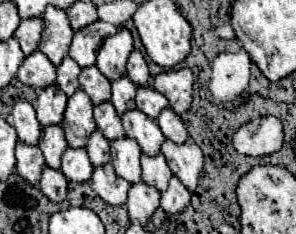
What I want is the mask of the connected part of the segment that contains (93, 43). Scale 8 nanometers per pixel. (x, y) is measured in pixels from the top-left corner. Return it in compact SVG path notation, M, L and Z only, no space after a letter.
M96 20L94 24L74 32L74 40L70 46L70 58L80 66L86 68L96 62L96 52L102 46L106 36L112 36L118 28L110 22Z

